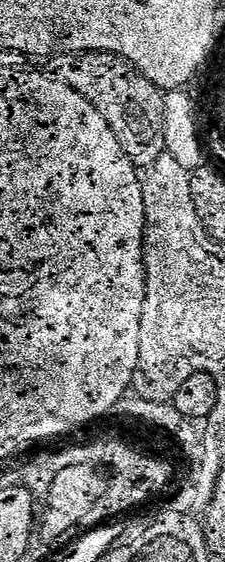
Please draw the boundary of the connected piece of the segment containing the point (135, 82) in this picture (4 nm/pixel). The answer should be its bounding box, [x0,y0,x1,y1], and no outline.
[45,51,166,169]

